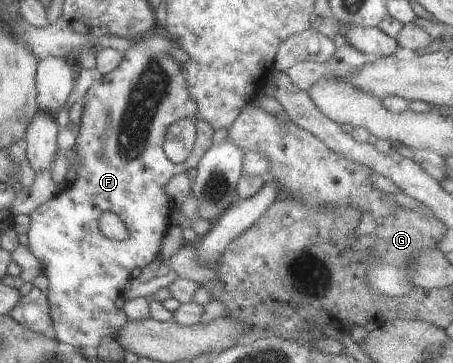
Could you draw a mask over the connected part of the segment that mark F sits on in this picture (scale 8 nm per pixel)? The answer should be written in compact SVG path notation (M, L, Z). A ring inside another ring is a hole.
M153 28L144 36L137 38L136 43L127 50L122 51L120 63L106 75L94 76L93 82L86 90L81 101L83 102L83 109L79 120L79 128L76 133L75 142L73 144L74 156L73 161L75 166L76 176L74 180L67 183L66 187L60 192L52 196L48 202L41 203L29 216L31 217L28 229L25 231L27 237L27 248L30 253L38 259L41 263L41 271L46 275L48 280L46 296L49 307L49 318L51 319L50 336L59 342L69 343L76 347L97 346L106 336L113 339L113 335L121 329L123 323L127 320L125 313L118 307L114 306L116 297L121 296L124 284L130 278L130 272L134 267L142 269L147 263L150 263L159 253L159 247L165 231L167 230L168 220L172 213L172 201L170 201L164 194L163 188L166 182L177 173L185 172L189 168L196 168L198 160L204 155L204 152L211 146L210 138L212 137L213 129L204 121L196 120L196 104L189 96L186 89L183 76L181 75L180 63L173 61L166 53L165 49L174 48L175 43L164 34L163 31L158 31ZM188 118L194 123L195 140L190 155L181 164L174 164L164 155L162 150L162 141L164 141L164 134L166 129L179 119ZM109 211L114 213L120 221L123 222L127 231L127 237L122 240L113 240L106 238L98 230L98 217Z

